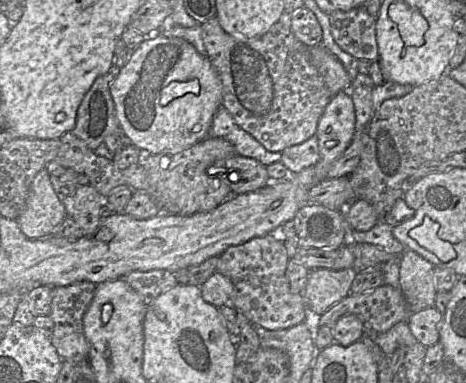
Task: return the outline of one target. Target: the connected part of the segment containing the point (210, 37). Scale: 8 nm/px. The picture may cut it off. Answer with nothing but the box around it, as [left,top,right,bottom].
[200,16,334,152]

